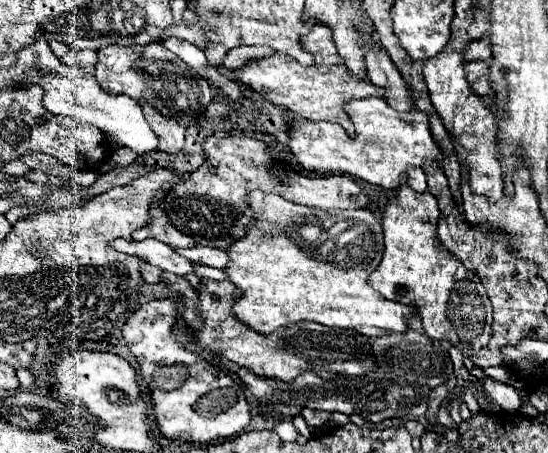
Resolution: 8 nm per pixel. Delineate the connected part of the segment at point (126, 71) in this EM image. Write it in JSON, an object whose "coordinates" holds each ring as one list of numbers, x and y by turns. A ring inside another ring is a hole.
{"coordinates":[[162,42,146,46,104,46,98,50,96,80,108,94,126,94,140,104,146,98,164,116,174,116,184,126,190,126,212,100,210,84,198,72,180,62]]}

